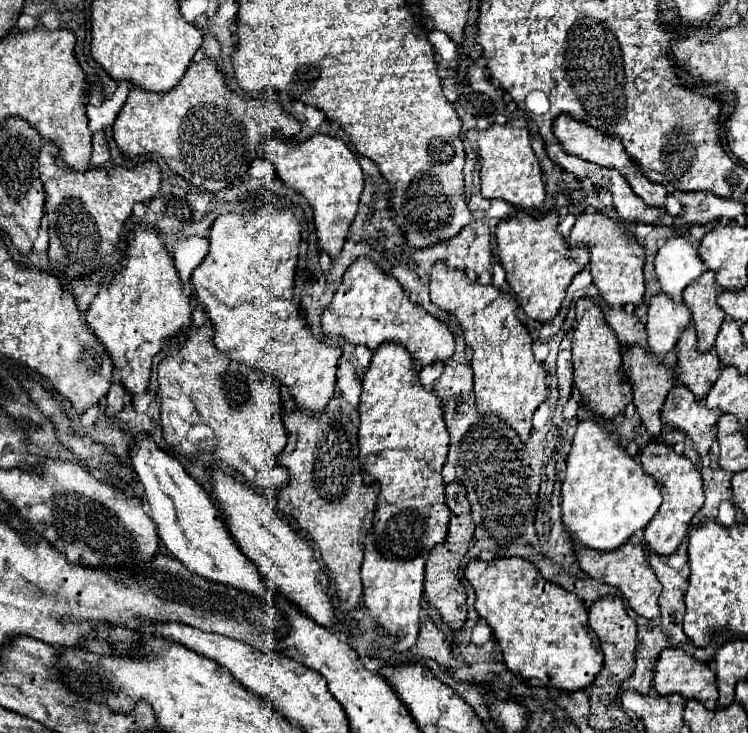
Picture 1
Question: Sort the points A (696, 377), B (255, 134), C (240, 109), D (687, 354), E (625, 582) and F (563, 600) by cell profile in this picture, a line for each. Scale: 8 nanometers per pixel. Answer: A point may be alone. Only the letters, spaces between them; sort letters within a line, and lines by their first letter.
A D
B C
E
F

